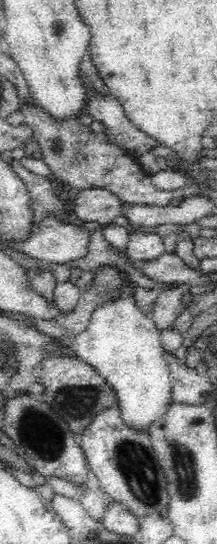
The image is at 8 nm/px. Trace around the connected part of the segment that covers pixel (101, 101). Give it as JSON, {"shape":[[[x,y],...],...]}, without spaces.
{"shape":[[[90,92],[87,113],[103,122],[108,128],[106,137],[135,159],[159,145],[159,141],[145,135],[125,116],[124,108],[110,93]]]}

